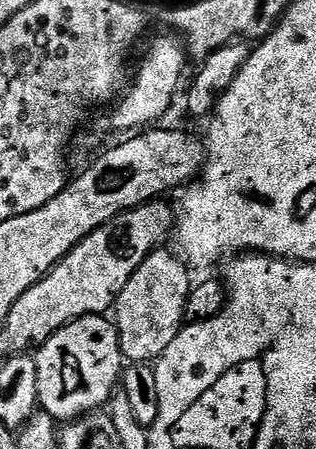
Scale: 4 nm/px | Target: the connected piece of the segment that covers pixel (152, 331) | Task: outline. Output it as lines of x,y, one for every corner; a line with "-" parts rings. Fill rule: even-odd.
163,250
152,251
135,270
133,277
129,277
129,285
121,289
113,308
113,322
119,328
123,357
131,363
150,364
158,361
165,349
173,345
173,337
177,337
177,333
185,326
187,298
193,286
193,278
187,272
188,264
174,250

